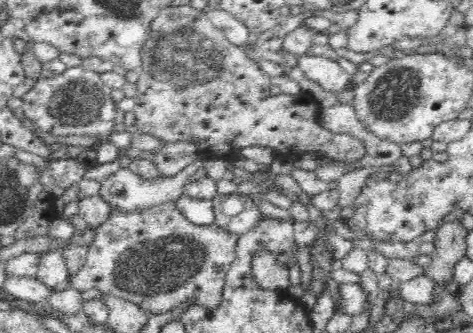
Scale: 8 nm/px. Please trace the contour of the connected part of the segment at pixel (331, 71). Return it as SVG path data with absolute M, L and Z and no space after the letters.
M315 54L299 55L296 58L305 77L319 83L321 89L338 93L352 87L351 75L339 66L337 60Z

